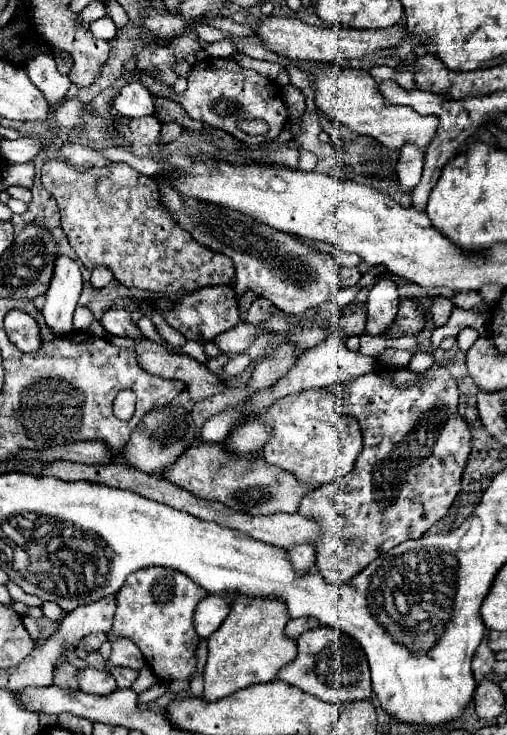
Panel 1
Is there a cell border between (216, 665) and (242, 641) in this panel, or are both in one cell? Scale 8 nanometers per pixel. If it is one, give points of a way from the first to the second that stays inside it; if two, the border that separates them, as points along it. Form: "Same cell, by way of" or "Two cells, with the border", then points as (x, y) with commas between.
Same cell, by way of (215, 663)

